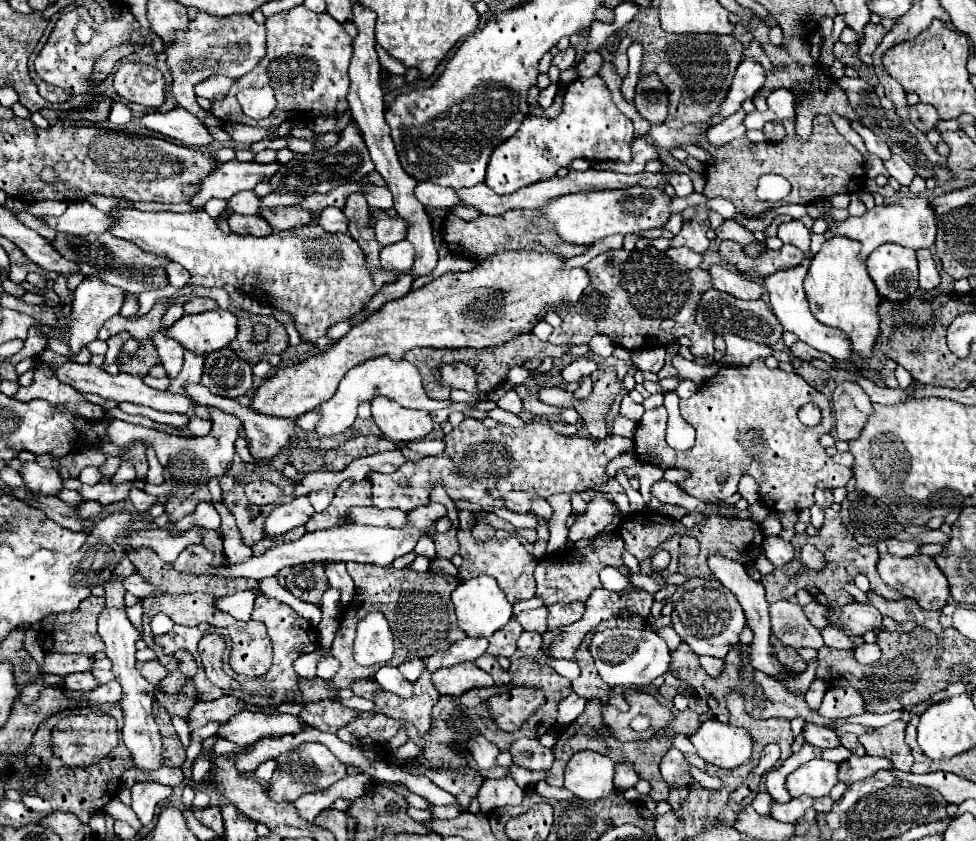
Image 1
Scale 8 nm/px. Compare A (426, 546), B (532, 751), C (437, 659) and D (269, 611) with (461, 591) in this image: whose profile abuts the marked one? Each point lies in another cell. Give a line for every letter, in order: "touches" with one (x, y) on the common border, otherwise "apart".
A: apart
B: apart
C: touches (477, 637)
D: apart

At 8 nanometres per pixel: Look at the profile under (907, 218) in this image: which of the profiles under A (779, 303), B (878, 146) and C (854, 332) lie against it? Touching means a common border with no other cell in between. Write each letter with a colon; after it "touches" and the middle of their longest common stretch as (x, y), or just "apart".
A: apart
B: apart
C: touches (853, 240)

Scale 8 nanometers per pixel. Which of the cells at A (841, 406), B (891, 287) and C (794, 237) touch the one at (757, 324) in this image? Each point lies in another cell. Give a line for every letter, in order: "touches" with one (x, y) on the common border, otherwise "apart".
A: apart
B: apart
C: apart

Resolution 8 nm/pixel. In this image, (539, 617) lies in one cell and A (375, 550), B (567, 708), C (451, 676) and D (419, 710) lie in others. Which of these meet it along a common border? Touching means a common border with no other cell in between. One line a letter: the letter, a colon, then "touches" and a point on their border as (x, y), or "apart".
A: apart
B: apart
C: apart
D: apart

